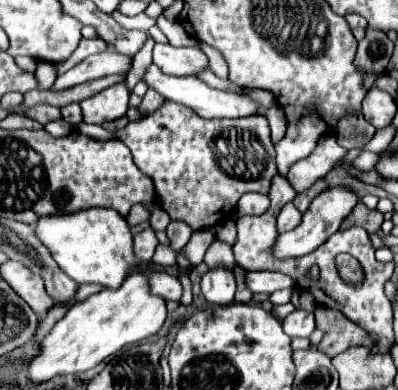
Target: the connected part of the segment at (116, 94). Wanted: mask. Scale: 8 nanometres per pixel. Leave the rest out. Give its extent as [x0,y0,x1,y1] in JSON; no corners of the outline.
[80,83,128,125]

